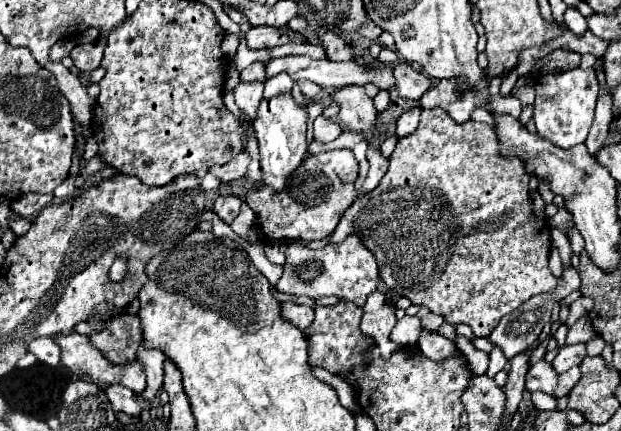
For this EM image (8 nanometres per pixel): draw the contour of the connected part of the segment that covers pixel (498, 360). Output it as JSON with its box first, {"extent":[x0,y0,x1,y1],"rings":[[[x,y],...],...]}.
{"extent":[486,347,507,377],"rings":[[[493,347],[493,351],[489,353],[491,357],[491,363],[489,363],[489,369],[487,369],[486,375],[489,377],[495,377],[507,363],[507,357],[503,355],[503,351],[499,351],[499,347]]]}

